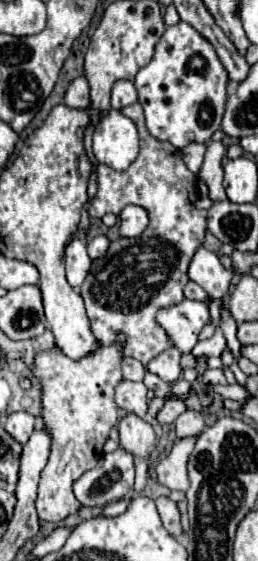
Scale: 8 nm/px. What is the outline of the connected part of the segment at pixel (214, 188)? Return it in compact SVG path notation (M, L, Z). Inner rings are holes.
M207 142L207 152L205 152L205 162L201 166L199 176L205 180L209 186L209 198L211 200L225 200L225 188L223 188L223 158L227 150L223 142Z

